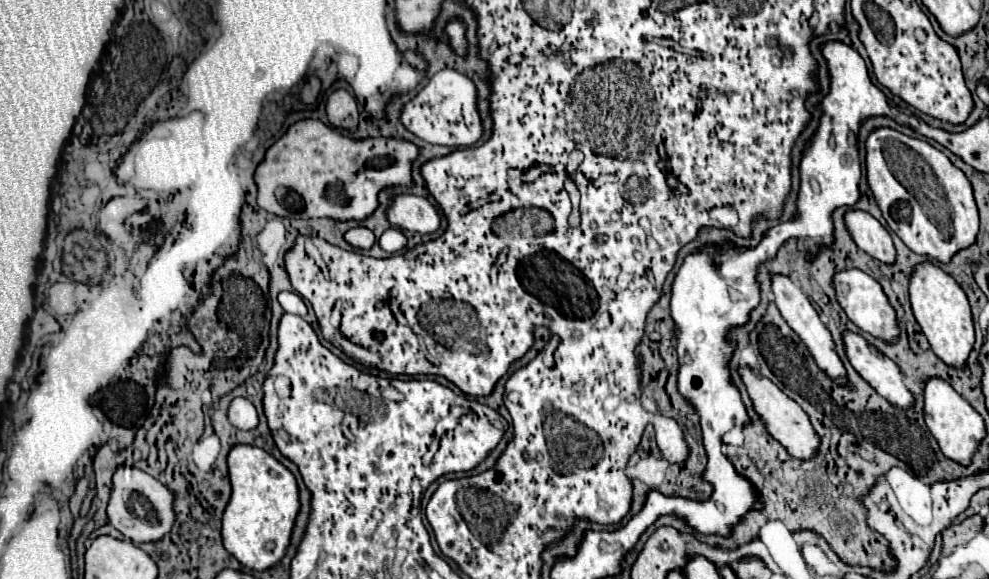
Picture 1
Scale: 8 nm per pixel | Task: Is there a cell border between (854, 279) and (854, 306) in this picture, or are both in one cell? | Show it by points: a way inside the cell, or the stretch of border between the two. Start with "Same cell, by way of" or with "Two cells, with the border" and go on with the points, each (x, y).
Same cell, by way of (854, 293)

